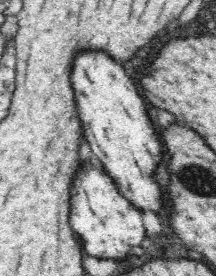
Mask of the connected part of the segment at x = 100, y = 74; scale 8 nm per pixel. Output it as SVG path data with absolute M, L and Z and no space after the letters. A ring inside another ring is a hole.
M104 51L78 52L73 61L70 81L83 137L103 163L108 176L116 182L122 196L140 212L162 211L166 207L162 189L152 178L154 169L160 165L164 155L162 143L146 113L144 99L132 79L126 75L126 69Z

